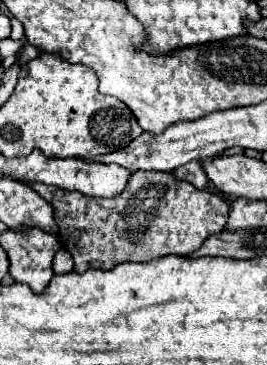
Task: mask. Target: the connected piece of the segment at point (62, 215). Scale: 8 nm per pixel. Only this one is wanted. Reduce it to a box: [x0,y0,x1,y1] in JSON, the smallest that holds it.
[29,172,229,272]

